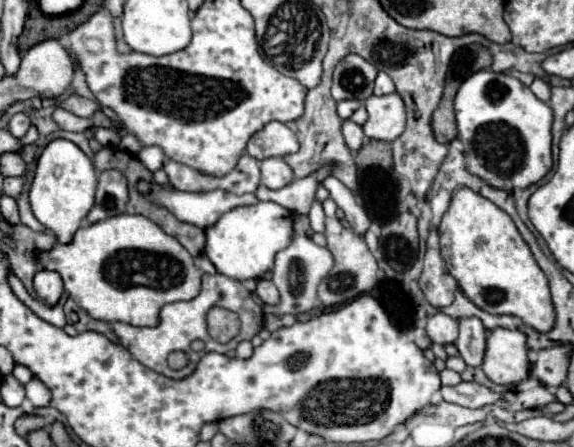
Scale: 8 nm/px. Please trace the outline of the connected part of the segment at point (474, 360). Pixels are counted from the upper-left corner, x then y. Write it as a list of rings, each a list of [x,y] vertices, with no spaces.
[[[469,317],[459,321],[459,337],[455,341],[461,357],[469,367],[481,367],[487,349],[487,329],[481,319]]]

